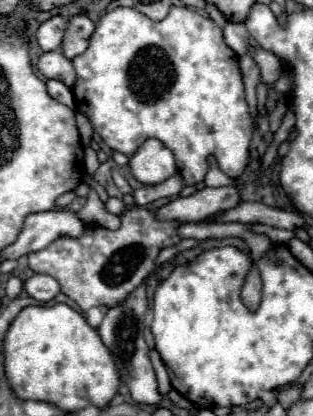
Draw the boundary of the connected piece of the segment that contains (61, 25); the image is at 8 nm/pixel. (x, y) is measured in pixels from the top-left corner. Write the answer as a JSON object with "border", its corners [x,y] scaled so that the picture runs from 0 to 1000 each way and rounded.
{"border":[[[169,38],[169,43],[157,43],[150,53],[137,53],[125,63],[118,96],[125,96],[125,111],[131,111],[137,125],[163,125],[163,120],[182,120],[195,111],[214,58],[220,58],[220,43]]]}

